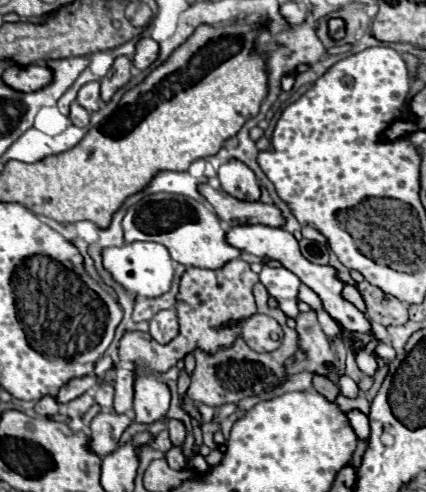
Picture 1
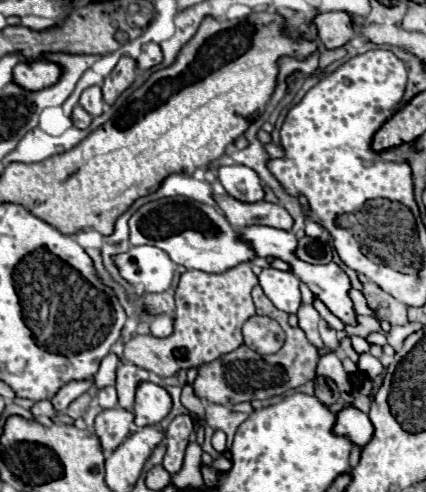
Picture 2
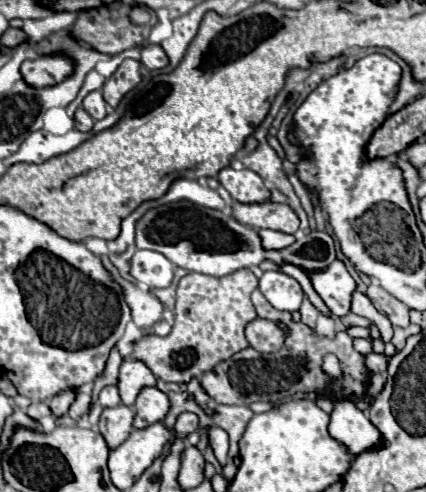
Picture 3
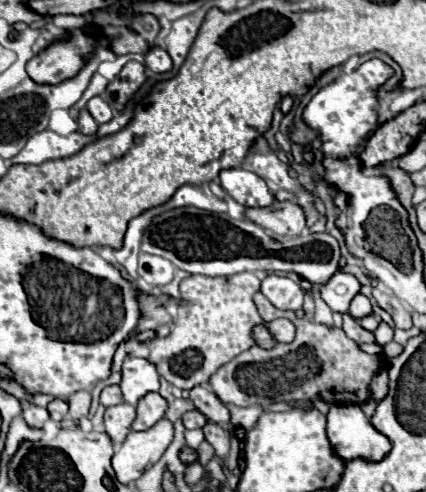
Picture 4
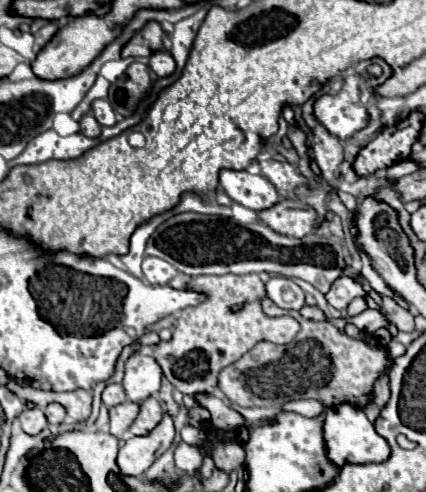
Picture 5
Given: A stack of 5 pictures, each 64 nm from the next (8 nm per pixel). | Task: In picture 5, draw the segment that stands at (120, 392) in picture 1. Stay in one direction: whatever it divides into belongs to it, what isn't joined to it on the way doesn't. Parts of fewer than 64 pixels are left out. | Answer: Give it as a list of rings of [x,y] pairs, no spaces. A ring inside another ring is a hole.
[[[136,352],[126,360],[122,388],[130,402],[140,404],[148,396],[158,394],[160,380],[162,380],[162,372],[152,356],[142,356]]]

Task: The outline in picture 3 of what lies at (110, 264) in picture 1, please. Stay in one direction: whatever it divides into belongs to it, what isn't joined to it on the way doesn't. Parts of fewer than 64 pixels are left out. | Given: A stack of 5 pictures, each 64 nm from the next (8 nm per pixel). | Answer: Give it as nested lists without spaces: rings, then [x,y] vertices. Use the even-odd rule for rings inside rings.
[[[136,250],[130,260],[130,276],[136,282],[144,282],[150,290],[170,286],[174,268],[164,254],[154,250]]]

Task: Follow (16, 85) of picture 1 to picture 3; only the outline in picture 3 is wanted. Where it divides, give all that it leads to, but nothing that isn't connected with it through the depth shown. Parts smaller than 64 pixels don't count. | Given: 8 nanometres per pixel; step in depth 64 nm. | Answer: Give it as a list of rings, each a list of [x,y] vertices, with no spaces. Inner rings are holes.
[[[40,56],[34,60],[24,60],[20,66],[24,82],[32,88],[46,88],[60,84],[66,76],[72,74],[72,64],[66,56]]]

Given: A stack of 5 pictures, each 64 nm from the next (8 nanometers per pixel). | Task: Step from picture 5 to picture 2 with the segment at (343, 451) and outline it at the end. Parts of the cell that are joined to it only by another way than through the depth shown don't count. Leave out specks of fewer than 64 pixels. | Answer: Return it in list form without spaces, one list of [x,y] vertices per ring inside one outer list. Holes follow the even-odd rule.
[[[354,406],[344,408],[342,412],[336,414],[338,422],[334,426],[334,432],[340,436],[348,436],[354,444],[366,446],[368,440],[372,438],[372,422],[364,412],[360,412]]]

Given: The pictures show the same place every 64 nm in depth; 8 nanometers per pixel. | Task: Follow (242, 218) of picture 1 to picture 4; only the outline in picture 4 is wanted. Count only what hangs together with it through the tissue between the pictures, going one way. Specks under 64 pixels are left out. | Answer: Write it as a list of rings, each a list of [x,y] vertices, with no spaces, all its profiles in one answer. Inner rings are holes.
[[[274,202],[266,208],[246,208],[244,218],[268,228],[276,236],[298,236],[306,228],[304,212],[294,202]]]

